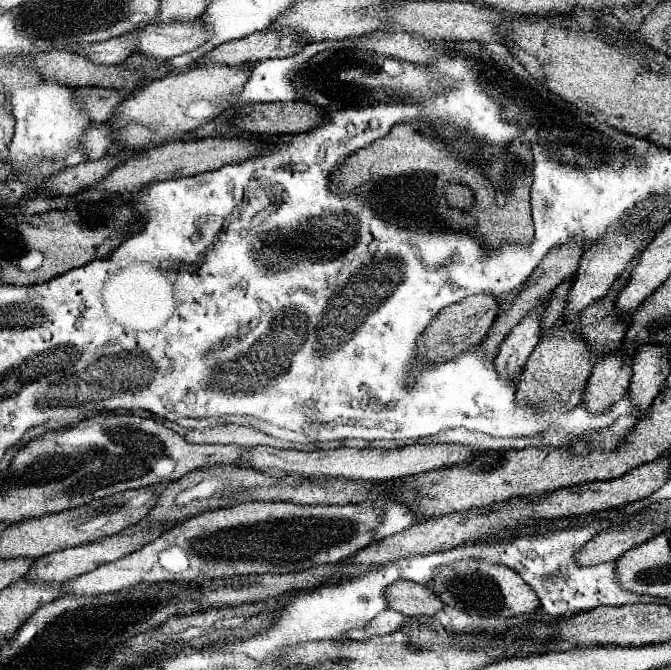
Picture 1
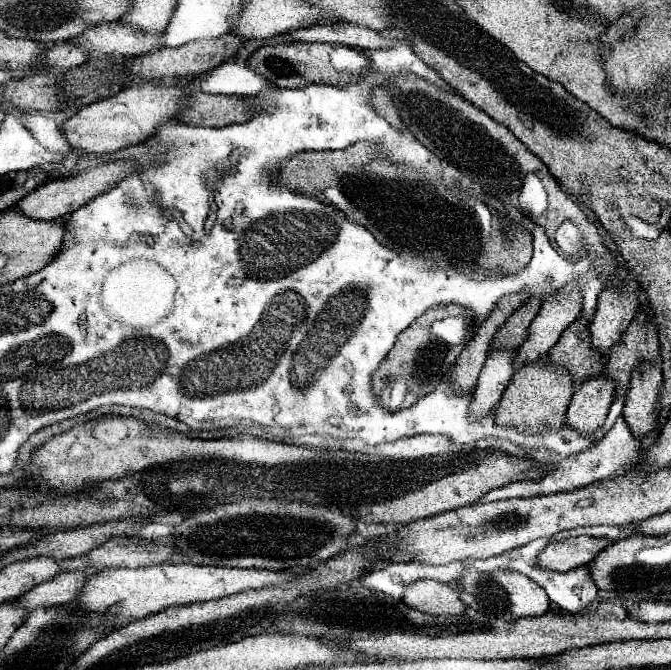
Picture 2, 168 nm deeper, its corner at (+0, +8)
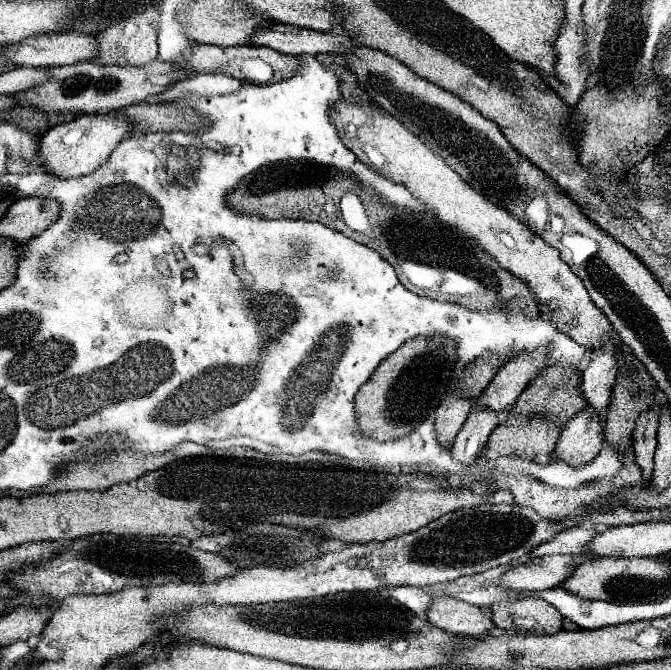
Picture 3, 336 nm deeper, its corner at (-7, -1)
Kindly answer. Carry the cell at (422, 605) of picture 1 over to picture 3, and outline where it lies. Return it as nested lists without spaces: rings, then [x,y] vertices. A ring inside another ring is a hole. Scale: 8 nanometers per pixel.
[[[442,596],[440,600],[432,600],[432,604],[426,610],[426,618],[434,626],[452,634],[480,636],[488,634],[494,628],[492,620],[482,608],[456,600],[452,596]]]

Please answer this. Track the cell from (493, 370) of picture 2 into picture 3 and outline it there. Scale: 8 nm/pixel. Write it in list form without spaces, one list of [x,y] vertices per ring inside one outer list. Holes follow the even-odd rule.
[[[476,408],[476,412],[470,412],[452,444],[454,458],[462,464],[472,464],[480,450],[486,446],[492,430],[502,422],[496,412],[484,412],[484,408]]]

